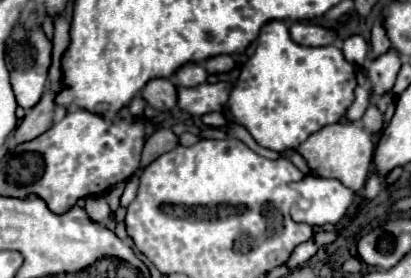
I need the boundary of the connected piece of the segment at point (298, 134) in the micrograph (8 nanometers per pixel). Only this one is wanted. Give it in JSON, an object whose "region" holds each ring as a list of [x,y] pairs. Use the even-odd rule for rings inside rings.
{"region":[[[268,21],[266,25],[262,25],[258,33],[254,55],[242,65],[240,77],[234,83],[234,89],[226,103],[226,111],[238,125],[248,129],[248,133],[260,147],[282,153],[298,149],[300,143],[304,143],[304,139],[308,139],[322,127],[338,123],[354,101],[354,87],[356,87],[356,67],[344,59],[338,47],[298,45],[292,41],[290,29],[284,21]]]}

